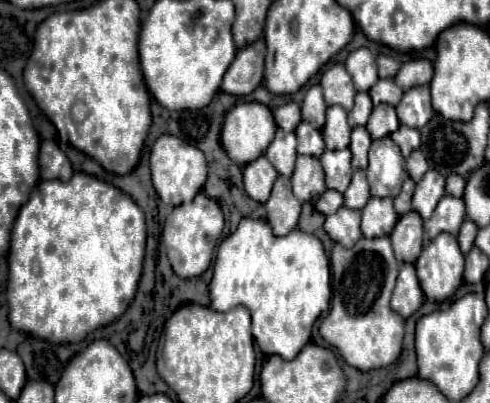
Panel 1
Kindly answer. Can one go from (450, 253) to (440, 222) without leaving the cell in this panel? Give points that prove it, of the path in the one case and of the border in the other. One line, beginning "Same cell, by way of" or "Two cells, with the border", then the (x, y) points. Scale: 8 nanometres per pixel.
Two cells, with the border (426, 242), (432, 241), (434, 238), (436, 238), (438, 234), (441, 233), (453, 234), (455, 237), (457, 237)

